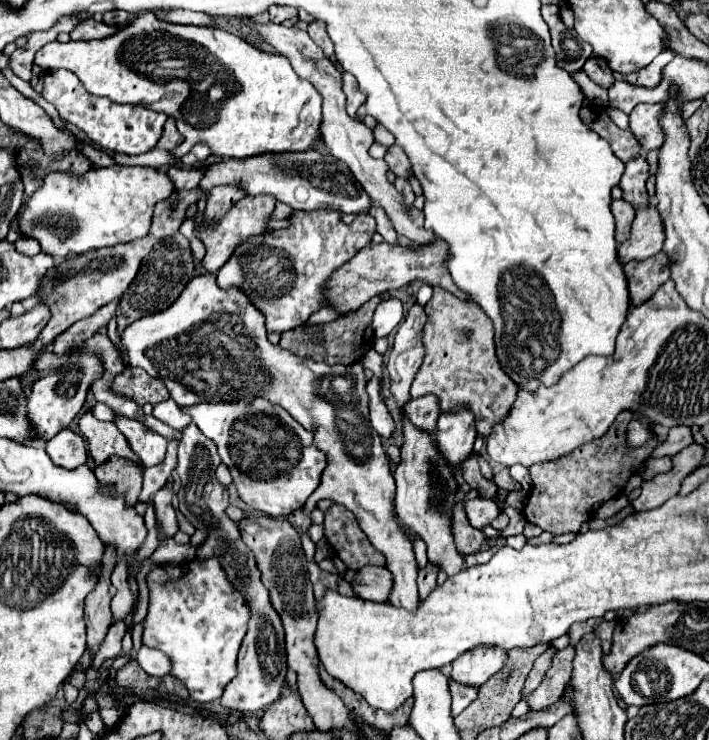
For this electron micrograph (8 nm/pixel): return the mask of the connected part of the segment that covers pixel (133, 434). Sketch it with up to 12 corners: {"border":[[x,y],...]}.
{"border":[[118,415],[116,427],[144,467],[164,461],[166,439]]}

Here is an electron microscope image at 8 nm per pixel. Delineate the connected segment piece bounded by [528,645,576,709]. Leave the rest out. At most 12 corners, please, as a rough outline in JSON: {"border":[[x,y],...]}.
{"border":[[576,649],[556,651],[552,667],[528,697],[530,709],[550,707],[572,677]]}

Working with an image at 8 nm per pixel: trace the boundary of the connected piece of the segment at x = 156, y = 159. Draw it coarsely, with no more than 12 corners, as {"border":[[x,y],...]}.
{"border":[[148,151],[144,155],[114,153],[120,165],[176,167],[180,159],[170,151]]}

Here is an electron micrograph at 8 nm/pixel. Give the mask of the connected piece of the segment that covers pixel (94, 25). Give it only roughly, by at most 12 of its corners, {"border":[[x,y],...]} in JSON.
{"border":[[80,21],[70,37],[76,41],[102,39],[116,27],[94,21]]}

